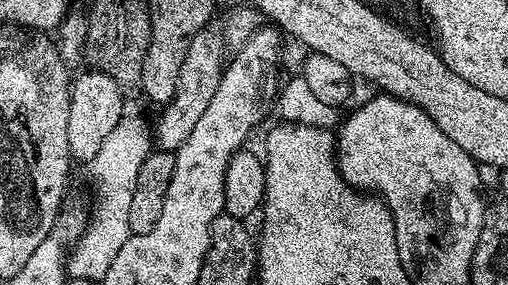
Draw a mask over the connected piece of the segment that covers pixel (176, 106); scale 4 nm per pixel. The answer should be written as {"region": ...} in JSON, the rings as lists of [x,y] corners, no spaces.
{"region":[[[213,29],[201,30],[191,40],[183,68],[179,68],[179,84],[175,84],[175,96],[160,107],[157,127],[154,125],[151,130],[158,150],[175,152],[187,144],[187,136],[191,136],[195,124],[199,124],[203,112],[207,112],[207,104],[211,104],[211,96],[215,96],[215,88],[219,88],[223,73],[223,58],[221,62],[221,54],[217,51],[221,46],[221,34]]]}

